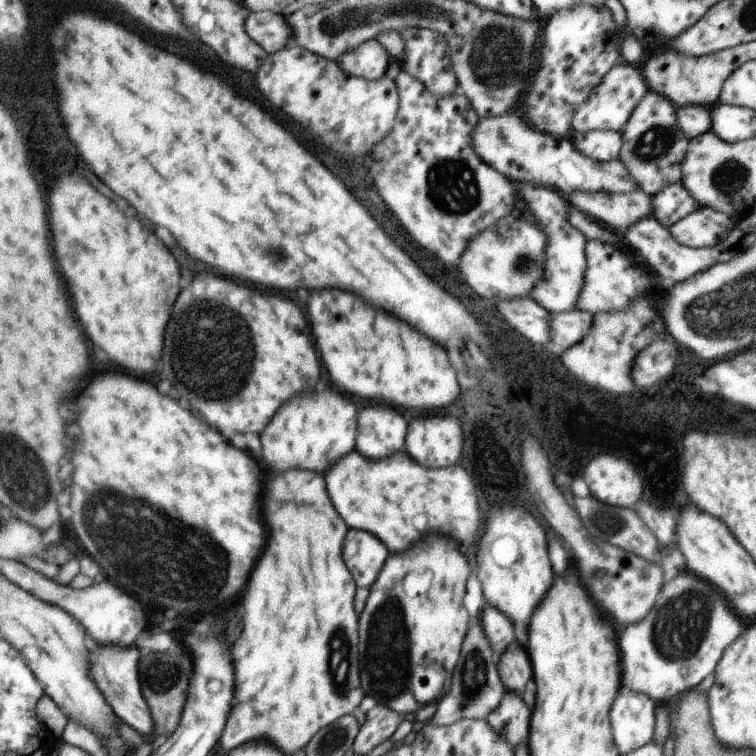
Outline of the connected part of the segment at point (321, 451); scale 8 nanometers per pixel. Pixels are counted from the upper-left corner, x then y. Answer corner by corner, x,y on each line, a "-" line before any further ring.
331,388
295,396
295,400
291,400
291,404
287,404
287,408
283,408
283,412
279,412
279,416
259,434
265,462
277,472
287,468
307,468
313,472
330,470
335,460
338,462
353,451
353,444
356,444
353,438
358,430
355,414
355,404

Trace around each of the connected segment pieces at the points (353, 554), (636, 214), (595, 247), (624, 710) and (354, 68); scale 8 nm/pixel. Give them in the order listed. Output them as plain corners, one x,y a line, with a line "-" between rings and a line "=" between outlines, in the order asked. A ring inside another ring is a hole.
351,530
343,538
343,562
355,572
355,584
369,588
377,580
389,552
387,547
370,532
=
637,188
618,195
604,192
571,193
571,204
575,209
615,230
627,230
633,222
652,216
650,200
650,194
=
587,242
587,260
591,260
591,268
587,268
587,292
583,292
583,300
579,300
579,311
590,315
619,311
625,308
635,296
645,296
653,290
653,280
641,266
633,266
619,250
613,248
613,262
611,262
611,246
601,242
=
627,688
619,692
619,700
615,700
615,708
611,708
611,728
615,728
615,744
619,744
618,751
621,755
633,752
652,740
653,709
657,705
657,702
643,693
633,692
=
369,39
355,45
352,51
342,52
335,60
344,73
363,77
366,81
381,79
389,69
391,58
377,39

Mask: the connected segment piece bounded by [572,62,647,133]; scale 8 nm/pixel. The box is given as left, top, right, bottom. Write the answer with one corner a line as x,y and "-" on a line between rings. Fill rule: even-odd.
620,62
611,67
609,73
603,76
598,86
589,94
587,100
574,112
572,118
573,133
582,133
590,130
612,130
620,132
627,123
634,108
646,94
645,82
639,72
629,66
629,63

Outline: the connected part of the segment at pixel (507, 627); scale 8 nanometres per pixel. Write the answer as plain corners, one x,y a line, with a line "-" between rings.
487,603
479,620
483,632
487,632
487,640
491,640
491,648
495,648
495,654
503,652
507,648
507,644
515,639
512,620
495,605

